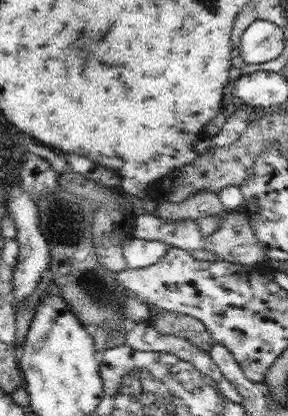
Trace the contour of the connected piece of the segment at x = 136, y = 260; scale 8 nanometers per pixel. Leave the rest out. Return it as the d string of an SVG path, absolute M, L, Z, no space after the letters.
M129 236L122 242L122 252L128 267L142 268L152 266L162 260L171 246L158 240L146 240Z

